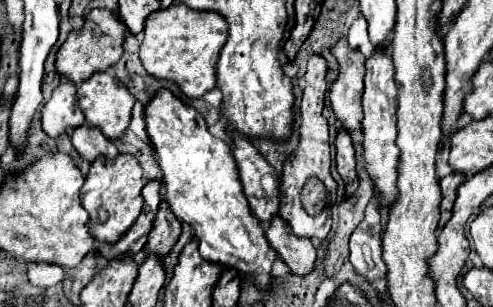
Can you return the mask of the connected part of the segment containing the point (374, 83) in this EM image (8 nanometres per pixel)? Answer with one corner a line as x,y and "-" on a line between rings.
375,51
365,61
367,75
365,75
365,91
363,91
363,147
365,147
365,161
367,173
373,179
375,191
381,195
381,207
389,207
395,199
395,181
397,181
397,159
399,149
395,145
397,139
397,95
399,85
395,83
395,65
391,55
383,51

